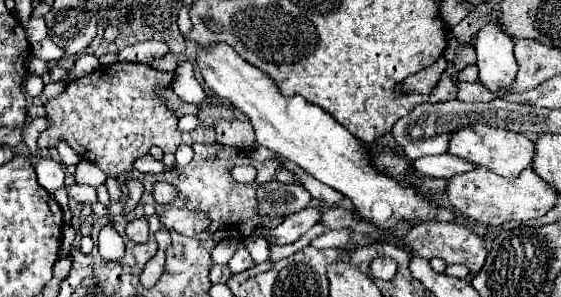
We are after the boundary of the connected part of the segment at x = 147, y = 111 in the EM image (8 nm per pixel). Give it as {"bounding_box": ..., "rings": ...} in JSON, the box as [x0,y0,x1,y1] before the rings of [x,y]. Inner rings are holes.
{"bounding_box":[38,62,234,176],"rings":[[[116,62],[112,66],[100,66],[92,74],[70,82],[60,96],[56,96],[48,104],[44,104],[44,108],[48,112],[46,118],[50,120],[52,126],[40,134],[38,148],[52,148],[60,140],[66,140],[72,146],[72,150],[76,154],[80,154],[80,158],[100,166],[106,172],[106,176],[120,176],[122,172],[132,170],[132,164],[138,158],[146,156],[152,146],[162,146],[164,152],[176,152],[176,148],[180,144],[190,144],[192,146],[194,142],[200,142],[200,144],[216,142],[214,124],[220,122],[220,120],[234,120],[232,108],[218,102],[212,94],[208,94],[208,100],[198,104],[200,124],[192,132],[180,132],[178,130],[178,116],[172,110],[168,110],[168,106],[164,104],[164,98],[158,94],[158,88],[166,88],[172,82],[174,82],[174,72],[160,72],[160,70],[156,70],[152,66],[146,66],[146,64]]]}

